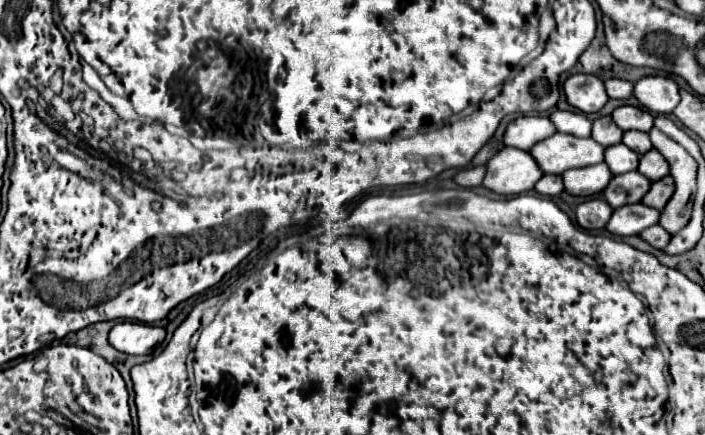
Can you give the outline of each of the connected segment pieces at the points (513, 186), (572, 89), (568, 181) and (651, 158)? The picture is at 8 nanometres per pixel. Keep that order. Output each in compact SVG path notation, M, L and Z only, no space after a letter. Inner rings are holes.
M503 148L485 164L485 168L483 186L503 196L529 192L543 176L541 168L533 162L533 156L519 148Z
M593 74L569 76L563 82L563 92L565 92L567 104L585 114L599 112L605 106L605 102L609 100L609 96L605 94L603 82Z
M601 162L589 168L573 168L565 174L561 174L565 190L573 196L593 196L599 194L611 178L609 168Z
M649 150L647 154L643 154L639 158L637 172L641 172L647 180L655 182L655 180L661 180L663 176L669 174L669 164L663 160L663 156L657 150Z

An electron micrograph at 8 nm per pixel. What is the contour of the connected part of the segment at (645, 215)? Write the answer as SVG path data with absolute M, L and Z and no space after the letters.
M639 202L613 210L613 216L609 218L605 230L615 236L635 236L657 222L659 222L659 210Z

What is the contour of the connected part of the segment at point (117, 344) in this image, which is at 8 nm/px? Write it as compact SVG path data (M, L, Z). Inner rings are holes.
M119 322L109 332L109 344L125 354L151 354L165 338L161 326L137 324L137 322Z

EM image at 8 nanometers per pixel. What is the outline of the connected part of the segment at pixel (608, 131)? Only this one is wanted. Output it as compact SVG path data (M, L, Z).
M605 116L605 118L597 118L597 120L593 122L591 136L593 136L593 140L597 140L603 148L607 148L607 146L613 146L613 144L621 142L623 130L617 128L617 126L611 122L609 116Z

